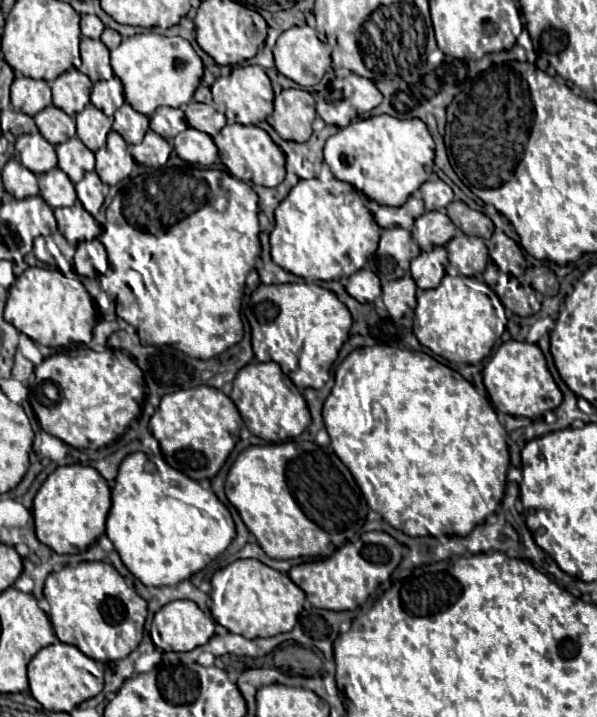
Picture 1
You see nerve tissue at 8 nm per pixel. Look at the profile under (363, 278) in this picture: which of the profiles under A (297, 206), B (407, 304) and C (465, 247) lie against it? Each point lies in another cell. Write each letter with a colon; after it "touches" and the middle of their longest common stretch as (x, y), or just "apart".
A: touches (355, 271)
B: touches (380, 290)
C: apart

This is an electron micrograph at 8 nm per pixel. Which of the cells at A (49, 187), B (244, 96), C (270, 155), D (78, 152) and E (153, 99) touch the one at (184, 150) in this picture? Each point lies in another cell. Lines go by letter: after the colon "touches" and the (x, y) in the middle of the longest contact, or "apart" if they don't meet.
A: apart
B: apart
C: touches (217, 148)
D: apart
E: apart

